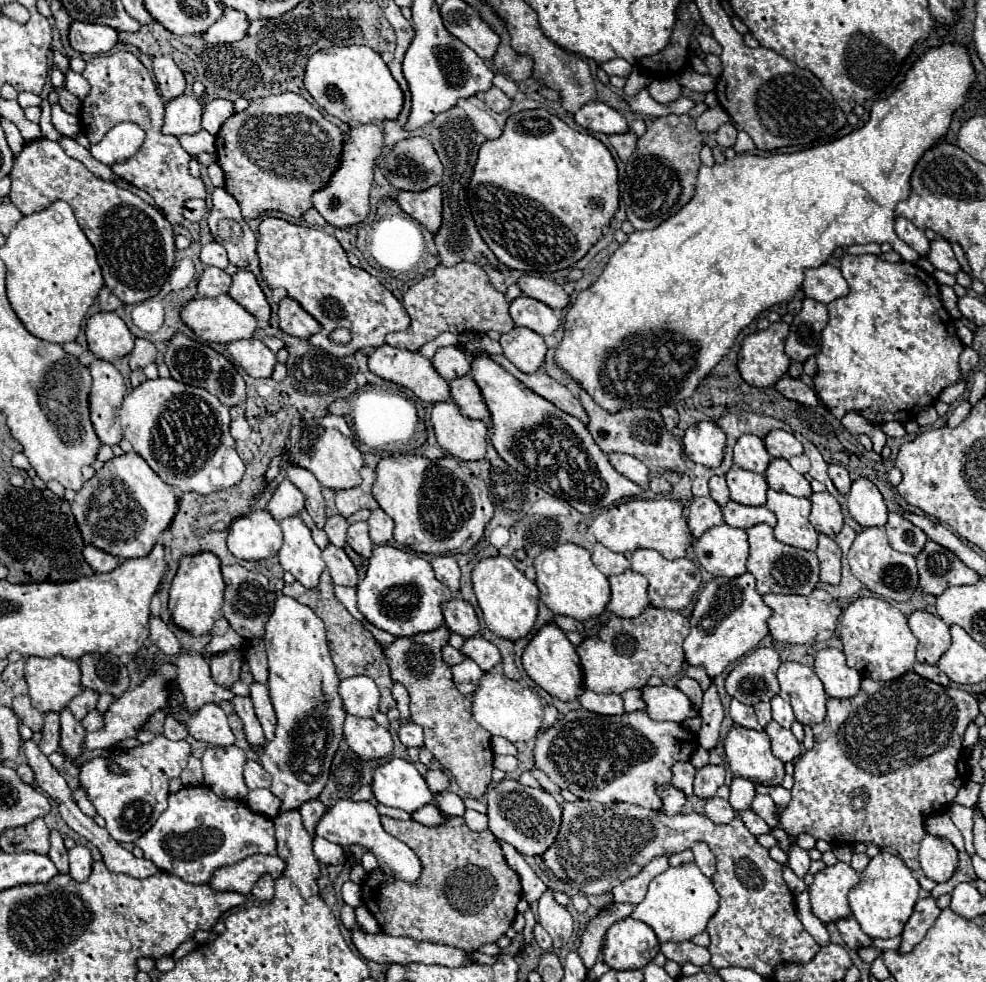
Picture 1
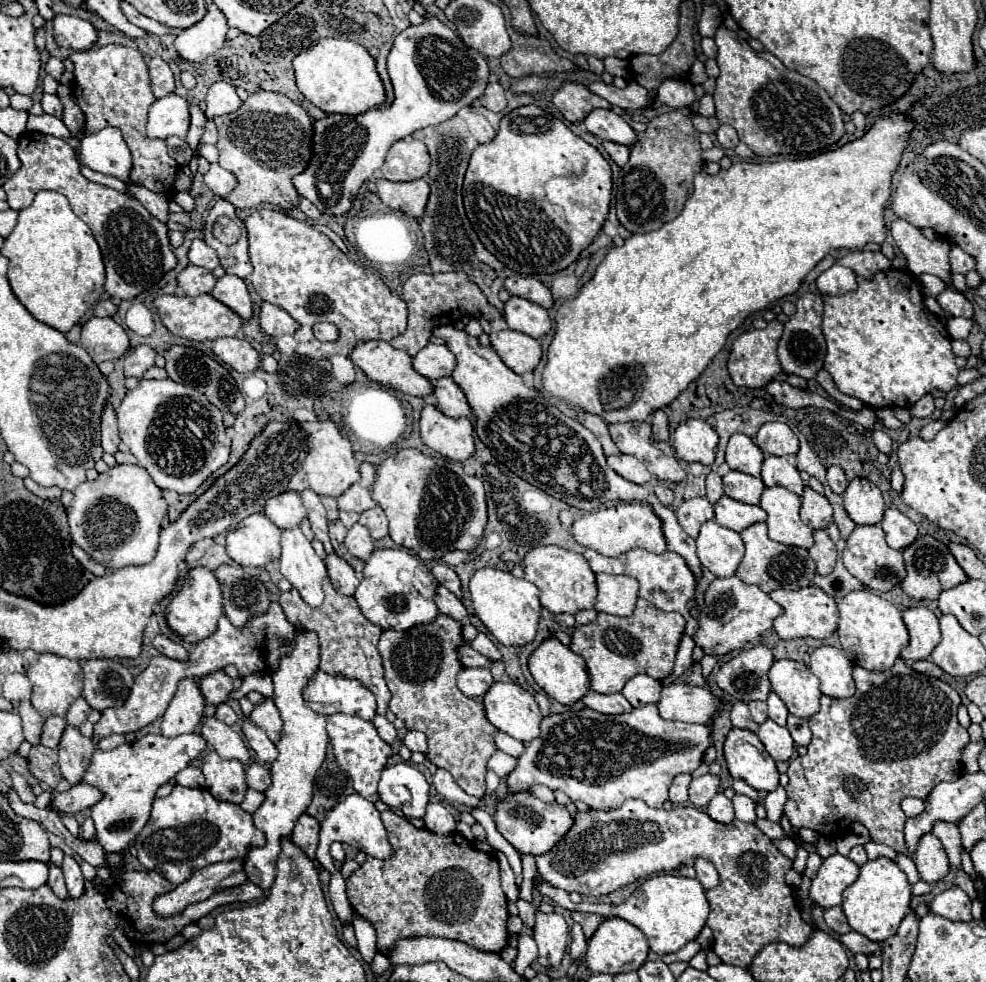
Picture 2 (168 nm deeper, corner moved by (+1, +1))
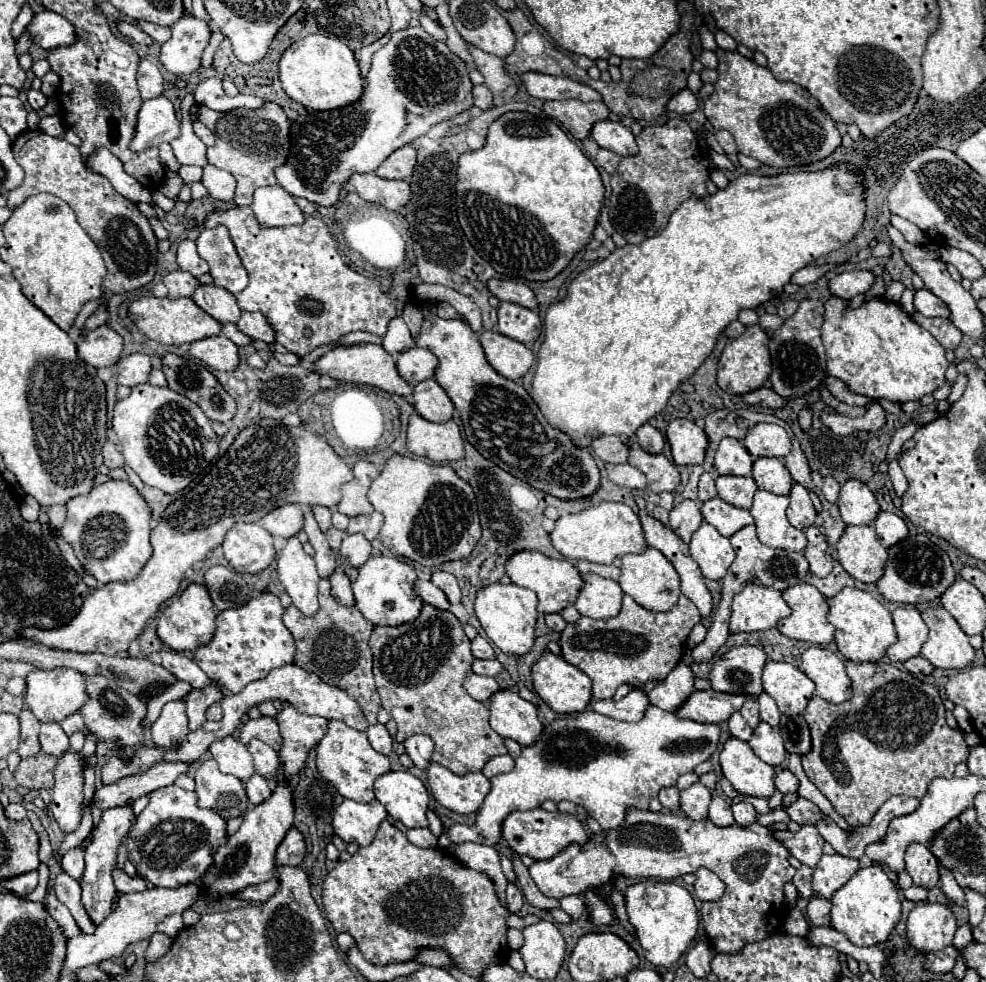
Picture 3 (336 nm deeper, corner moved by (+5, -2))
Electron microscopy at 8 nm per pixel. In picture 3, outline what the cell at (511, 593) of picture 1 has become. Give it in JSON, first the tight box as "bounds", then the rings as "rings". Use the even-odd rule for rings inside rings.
{"bounds":[474,582,538,654],"rings":[[[494,582],[476,592],[474,610],[486,632],[486,636],[506,654],[526,654],[534,644],[534,626],[536,626],[536,604],[538,598],[530,588],[522,588],[516,584]]]}

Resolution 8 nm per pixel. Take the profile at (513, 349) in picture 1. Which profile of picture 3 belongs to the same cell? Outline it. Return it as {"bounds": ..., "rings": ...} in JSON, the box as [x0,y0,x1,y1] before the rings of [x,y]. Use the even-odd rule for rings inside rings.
{"bounds":[480,332,534,380],"rings":[[[480,332],[480,344],[490,366],[510,380],[522,378],[532,368],[534,354],[518,340],[512,340],[500,332]]]}

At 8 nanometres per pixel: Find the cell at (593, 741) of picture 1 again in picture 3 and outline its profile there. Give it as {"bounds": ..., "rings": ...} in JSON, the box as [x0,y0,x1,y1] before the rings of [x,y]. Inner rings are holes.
{"bounds":[448,706,720,844],"rings":[[[648,706],[644,712],[644,718],[638,722],[620,722],[608,716],[602,716],[594,710],[586,710],[580,714],[570,714],[564,718],[558,718],[544,726],[540,738],[532,744],[522,748],[522,754],[516,758],[516,766],[508,774],[494,776],[492,790],[486,796],[476,824],[454,824],[448,830],[448,838],[456,844],[462,842],[482,842],[482,844],[496,844],[500,840],[502,820],[512,810],[530,810],[540,806],[544,800],[552,802],[574,802],[576,806],[582,806],[590,816],[594,816],[602,830],[616,828],[626,814],[626,808],[642,808],[648,810],[648,804],[652,798],[658,796],[658,792],[666,786],[674,786],[680,774],[692,772],[700,762],[708,760],[720,740],[720,728],[718,724],[700,724],[694,720],[682,720],[676,718],[672,712],[666,712],[656,706]]]}

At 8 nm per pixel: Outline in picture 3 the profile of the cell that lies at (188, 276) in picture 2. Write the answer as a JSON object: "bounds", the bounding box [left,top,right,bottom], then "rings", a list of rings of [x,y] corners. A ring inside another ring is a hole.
{"bounds":[164,272,200,298],"rings":[[[170,272],[164,276],[164,284],[168,288],[168,298],[182,298],[182,296],[192,296],[196,288],[200,286],[198,278],[192,276],[190,272]]]}

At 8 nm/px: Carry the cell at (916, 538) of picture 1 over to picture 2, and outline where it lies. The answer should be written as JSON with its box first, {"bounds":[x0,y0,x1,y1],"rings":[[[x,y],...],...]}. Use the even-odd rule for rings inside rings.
{"bounds":[882,509,918,549],"rings":[[[886,509],[884,511],[882,529],[886,533],[886,543],[892,549],[904,549],[918,537],[916,525],[898,509]]]}

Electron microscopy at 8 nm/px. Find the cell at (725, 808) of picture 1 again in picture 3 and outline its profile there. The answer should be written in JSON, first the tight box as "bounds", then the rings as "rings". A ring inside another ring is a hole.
{"bounds":[708,798,734,826],"rings":[[[712,798],[710,802],[710,812],[708,818],[716,824],[716,826],[730,826],[734,824],[734,816],[732,816],[732,808],[724,798]]]}

